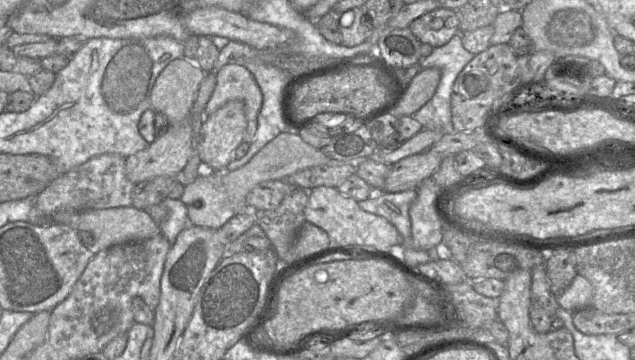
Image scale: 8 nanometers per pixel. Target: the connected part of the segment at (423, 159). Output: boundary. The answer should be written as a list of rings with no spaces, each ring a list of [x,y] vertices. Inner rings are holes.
[[[425,151],[401,159],[390,166],[383,191],[392,193],[409,189],[417,190],[424,180],[432,176],[444,157],[446,156]]]

